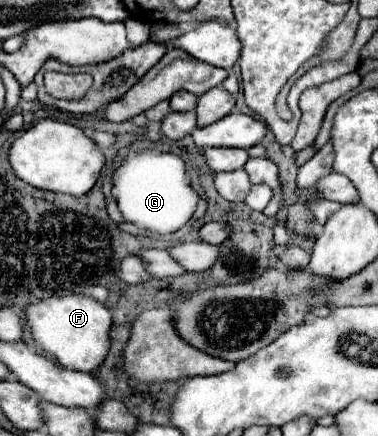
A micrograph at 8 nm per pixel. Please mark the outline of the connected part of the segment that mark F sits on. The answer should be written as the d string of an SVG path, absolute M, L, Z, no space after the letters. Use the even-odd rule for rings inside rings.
M76 293L64 297L48 297L28 305L24 315L34 341L38 341L44 351L52 353L60 365L88 373L104 361L110 347L108 331L112 325L112 315L96 299Z

